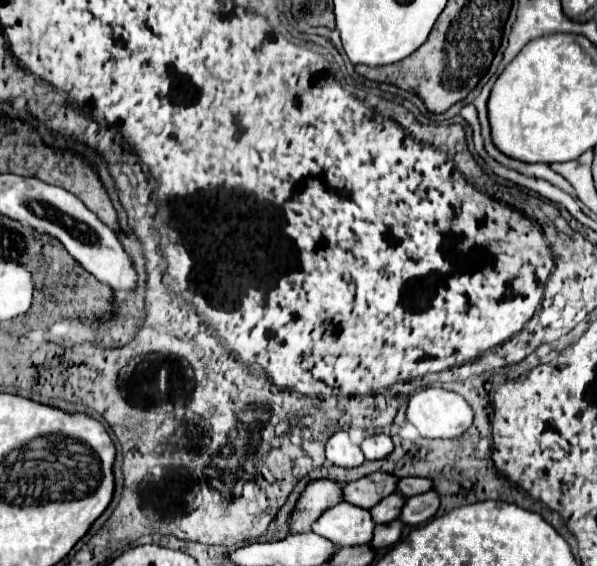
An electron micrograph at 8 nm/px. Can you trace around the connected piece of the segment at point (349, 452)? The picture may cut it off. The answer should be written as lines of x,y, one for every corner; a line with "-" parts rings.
339,432
329,438
327,448
325,448
325,456
331,464
343,466
343,468
355,468
365,462
361,448
351,442
347,432

